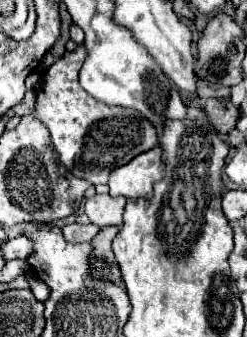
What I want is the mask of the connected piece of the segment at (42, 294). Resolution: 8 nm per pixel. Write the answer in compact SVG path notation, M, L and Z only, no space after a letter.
M26 274L26 279L36 299L44 303L48 299L50 294L48 286L36 276L29 276L28 274Z

